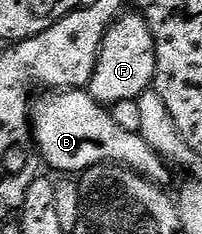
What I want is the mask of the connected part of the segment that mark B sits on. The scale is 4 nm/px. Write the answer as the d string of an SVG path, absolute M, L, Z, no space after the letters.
M48 90L44 96L35 101L30 109L32 122L32 139L36 142L36 150L40 153L41 161L48 164L60 174L83 174L88 168L99 164L119 164L140 176L145 176L153 184L167 185L170 165L163 160L154 149L142 139L139 132L122 130L114 122L111 111L105 105L99 104L87 90Z

